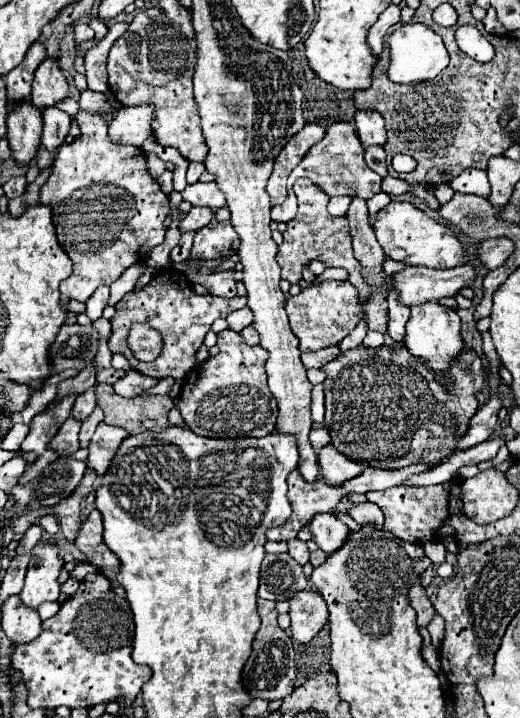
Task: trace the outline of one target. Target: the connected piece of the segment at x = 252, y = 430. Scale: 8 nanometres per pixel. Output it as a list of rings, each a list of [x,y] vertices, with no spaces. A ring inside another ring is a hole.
[[[226,329],[218,335],[220,353],[204,363],[198,363],[182,381],[182,393],[176,401],[190,431],[200,437],[238,439],[238,437],[266,437],[276,429],[276,401],[266,385],[264,359],[268,351],[260,345],[250,347],[242,335]]]

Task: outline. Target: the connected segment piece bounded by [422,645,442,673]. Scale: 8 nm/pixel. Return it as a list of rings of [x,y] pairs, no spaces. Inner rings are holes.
[[[428,645],[428,647],[422,647],[422,657],[424,657],[424,661],[436,671],[436,673],[440,673],[442,669],[440,669],[440,659],[438,659],[438,651],[432,647],[432,645]]]

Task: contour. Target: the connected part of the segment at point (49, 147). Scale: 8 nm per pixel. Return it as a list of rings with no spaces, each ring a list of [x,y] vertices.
[[[48,107],[44,113],[44,133],[42,133],[42,145],[46,147],[46,151],[54,151],[58,149],[70,129],[70,115],[66,115],[64,111],[56,109],[56,107]]]

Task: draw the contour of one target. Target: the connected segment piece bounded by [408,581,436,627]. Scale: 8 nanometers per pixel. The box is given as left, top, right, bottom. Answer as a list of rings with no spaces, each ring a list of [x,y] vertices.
[[[416,581],[412,587],[410,587],[410,593],[408,593],[408,599],[416,611],[416,621],[418,621],[418,627],[426,627],[430,623],[430,619],[434,617],[434,607],[430,603],[430,599],[426,597],[426,591],[422,587],[420,581]]]

